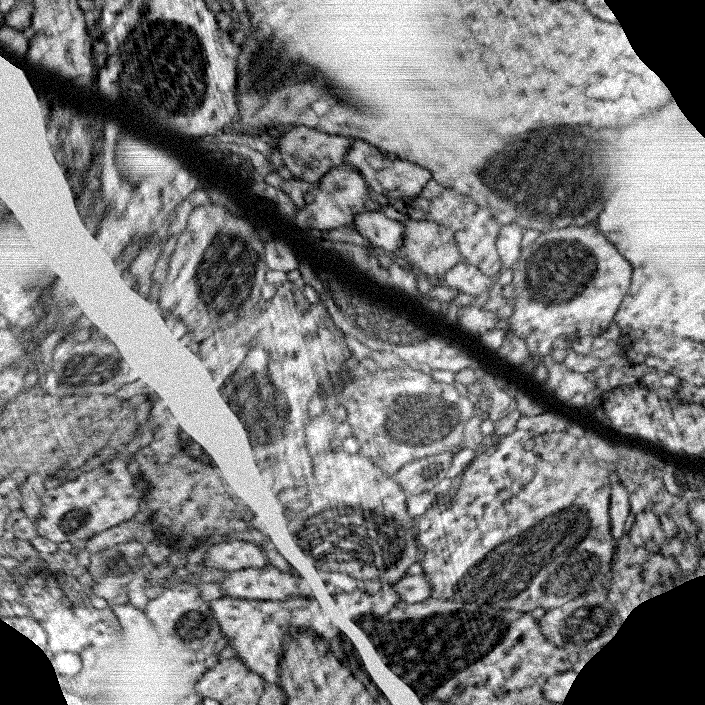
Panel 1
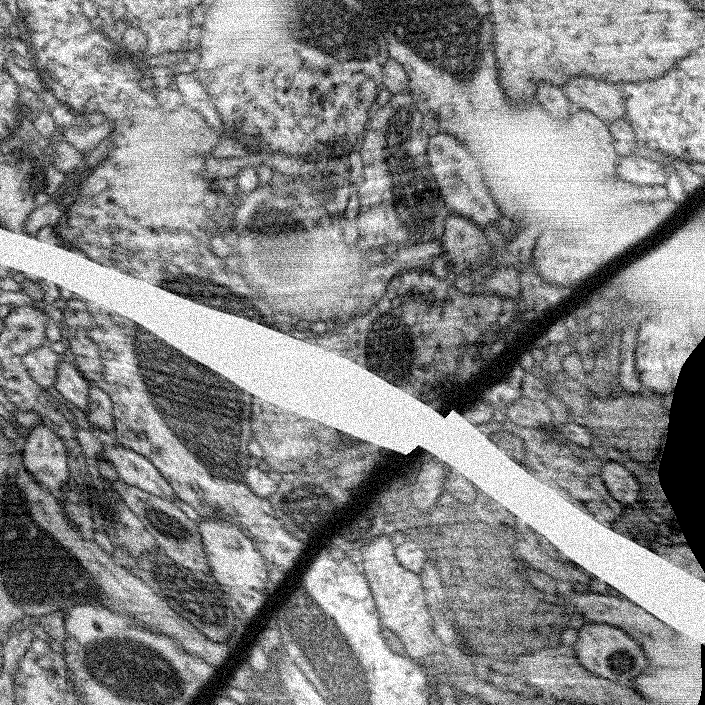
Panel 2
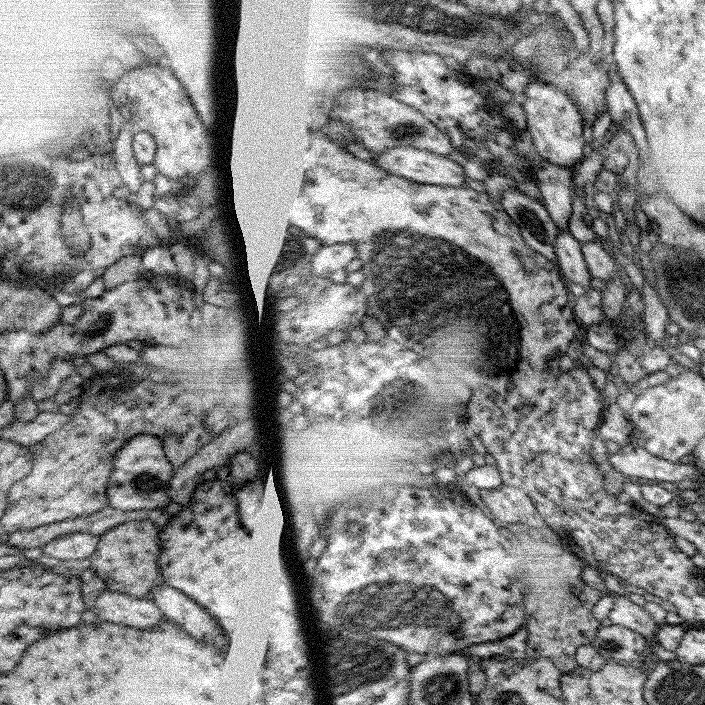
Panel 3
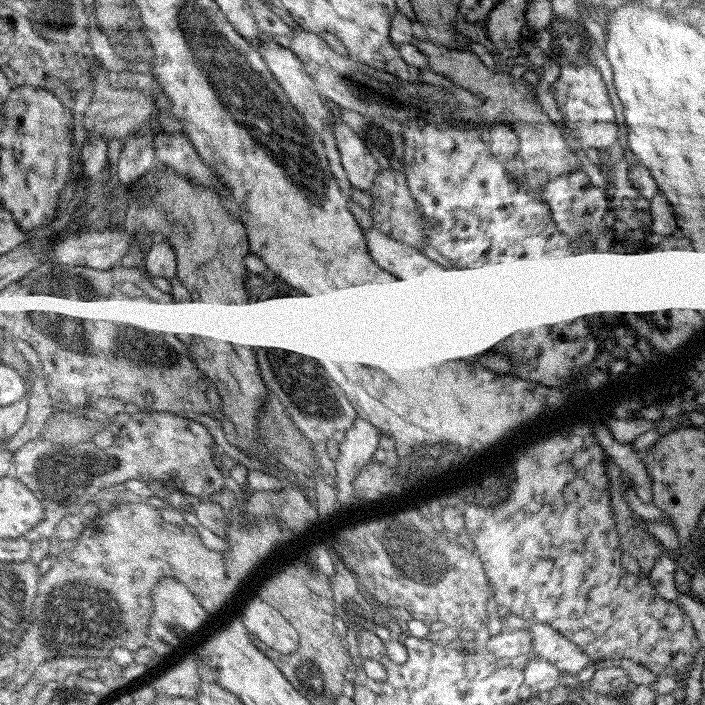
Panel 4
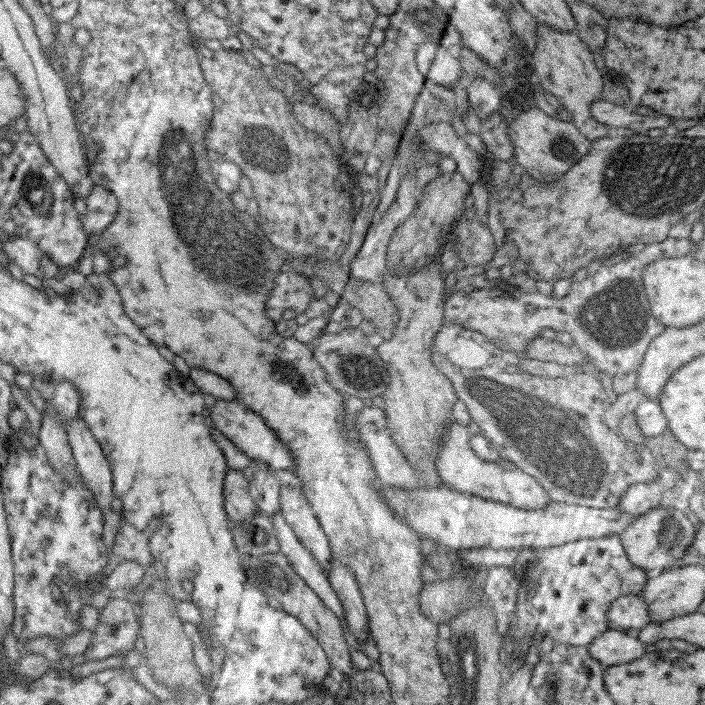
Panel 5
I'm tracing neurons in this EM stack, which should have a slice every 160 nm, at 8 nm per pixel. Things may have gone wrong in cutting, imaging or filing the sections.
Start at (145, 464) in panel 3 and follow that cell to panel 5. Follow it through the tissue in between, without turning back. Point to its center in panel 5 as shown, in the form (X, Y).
(546, 146)

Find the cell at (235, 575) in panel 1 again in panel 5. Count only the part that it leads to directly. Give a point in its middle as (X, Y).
(438, 64)

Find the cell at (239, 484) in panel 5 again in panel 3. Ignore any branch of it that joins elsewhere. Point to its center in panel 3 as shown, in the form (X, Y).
(383, 122)

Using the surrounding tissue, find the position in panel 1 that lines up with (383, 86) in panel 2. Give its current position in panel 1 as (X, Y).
(426, 574)

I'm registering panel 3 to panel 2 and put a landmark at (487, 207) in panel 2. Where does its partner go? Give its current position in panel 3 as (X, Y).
(222, 479)

